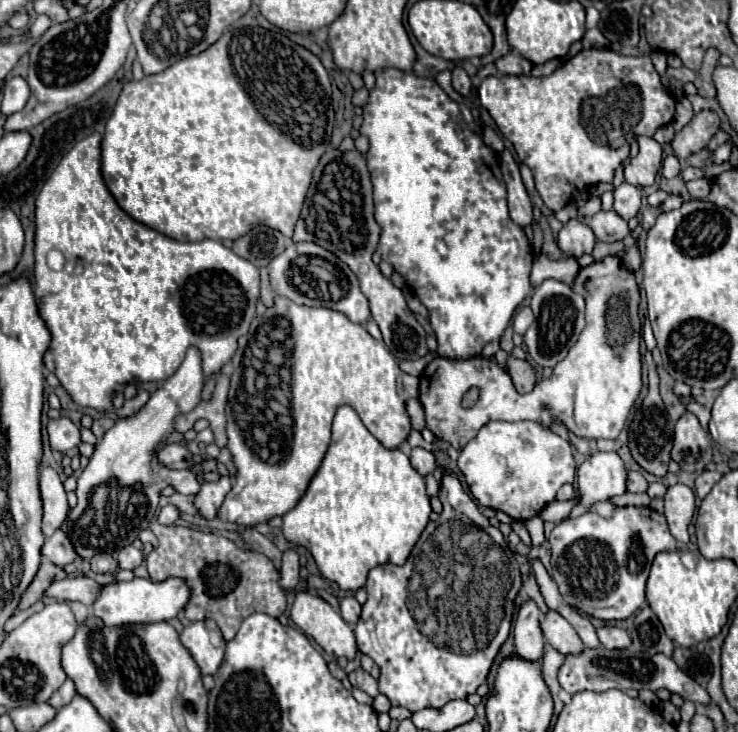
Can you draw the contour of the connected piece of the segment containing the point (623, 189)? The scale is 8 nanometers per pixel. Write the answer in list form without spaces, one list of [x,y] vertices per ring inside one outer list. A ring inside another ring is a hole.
[[[622,183],[616,191],[614,191],[614,211],[618,215],[622,215],[622,219],[632,219],[638,215],[640,211],[640,191],[638,187],[630,185],[630,183]]]

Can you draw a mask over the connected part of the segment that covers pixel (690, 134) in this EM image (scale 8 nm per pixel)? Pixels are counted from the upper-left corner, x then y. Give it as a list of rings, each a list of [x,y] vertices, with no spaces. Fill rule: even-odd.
[[[700,111],[698,115],[694,115],[692,121],[672,139],[670,147],[672,147],[674,155],[678,159],[686,159],[686,157],[702,151],[714,137],[714,133],[718,131],[718,123],[720,123],[720,119],[712,111]]]

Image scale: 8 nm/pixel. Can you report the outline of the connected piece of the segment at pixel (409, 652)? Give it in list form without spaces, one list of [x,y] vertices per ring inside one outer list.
[[[446,469],[442,473],[438,497],[444,505],[438,525],[422,533],[408,563],[404,567],[390,563],[378,565],[370,571],[366,583],[368,601],[362,607],[360,621],[354,629],[358,649],[372,657],[380,667],[380,693],[386,695],[392,705],[406,707],[412,713],[424,707],[440,709],[452,699],[466,699],[468,695],[476,693],[476,689],[486,681],[500,647],[508,639],[514,601],[522,587],[514,553],[506,551],[504,541],[496,547],[488,535],[488,519],[462,489],[460,481]]]

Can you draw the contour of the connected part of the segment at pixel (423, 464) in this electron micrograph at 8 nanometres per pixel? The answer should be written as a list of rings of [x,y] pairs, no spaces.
[[[414,447],[410,451],[410,463],[412,467],[420,473],[420,475],[428,475],[436,469],[436,459],[434,459],[434,453],[432,451],[426,451],[422,447]]]

